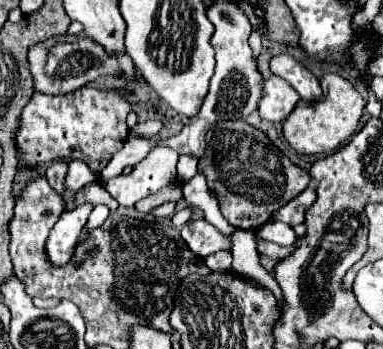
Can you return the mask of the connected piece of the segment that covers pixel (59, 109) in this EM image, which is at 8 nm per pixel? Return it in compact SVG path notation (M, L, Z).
M83 86L71 94L47 96L35 92L21 114L21 128L17 130L17 146L21 166L41 166L53 160L83 160L99 174L115 152L119 152L129 136L127 116L131 104L115 90L97 90Z

